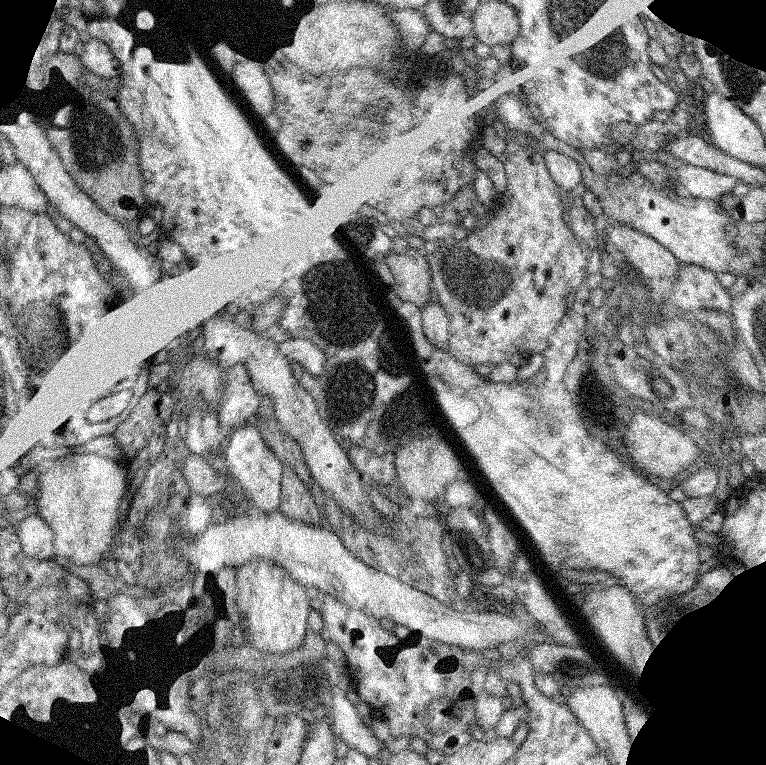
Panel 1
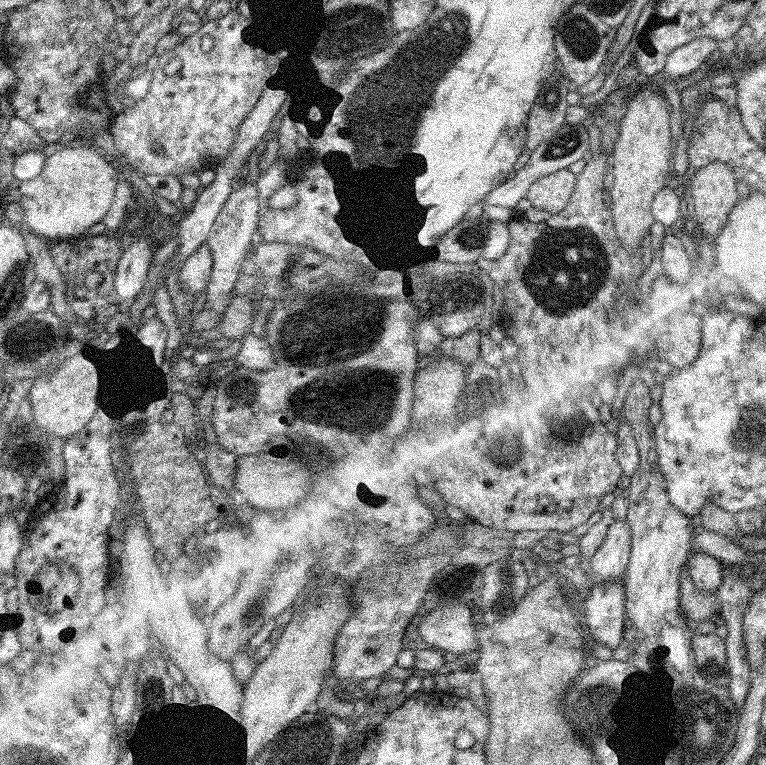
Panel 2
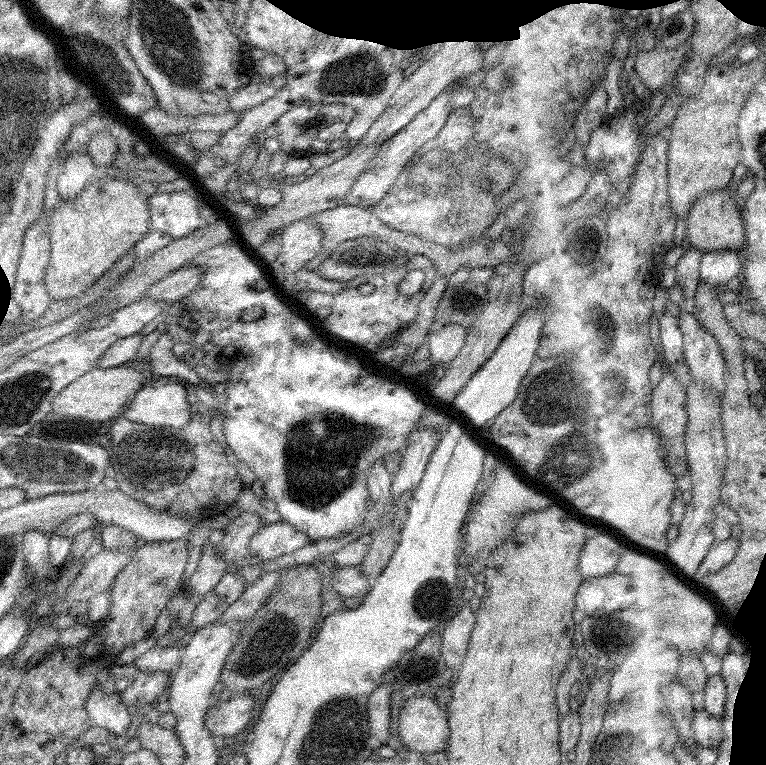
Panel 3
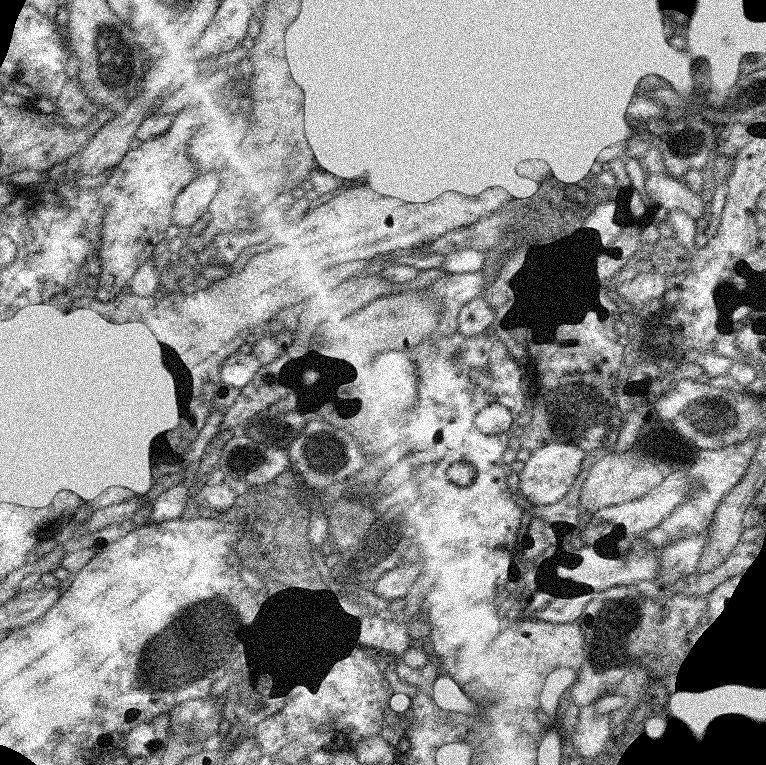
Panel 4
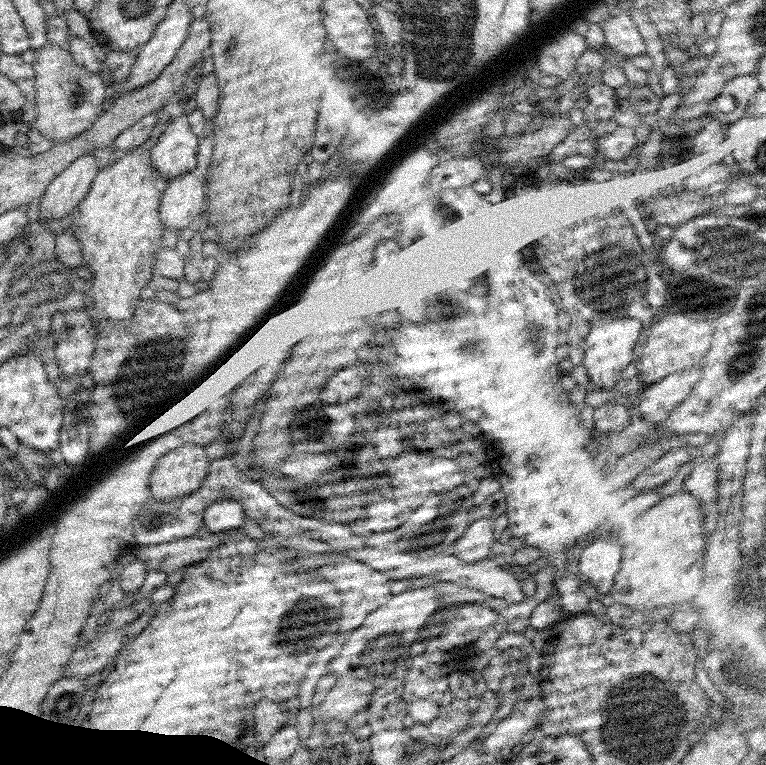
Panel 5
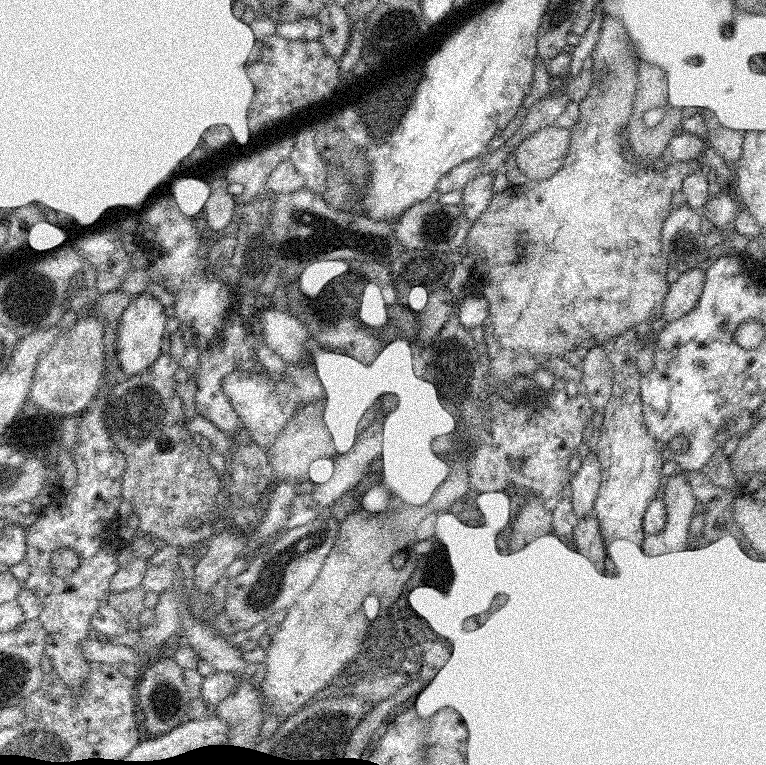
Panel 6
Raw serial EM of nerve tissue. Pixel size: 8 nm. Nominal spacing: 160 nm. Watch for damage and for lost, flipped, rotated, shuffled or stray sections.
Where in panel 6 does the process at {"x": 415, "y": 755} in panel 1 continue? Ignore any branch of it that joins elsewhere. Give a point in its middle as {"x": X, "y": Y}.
{"x": 1, "y": 586}

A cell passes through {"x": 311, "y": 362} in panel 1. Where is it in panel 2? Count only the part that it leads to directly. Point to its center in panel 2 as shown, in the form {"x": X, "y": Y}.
{"x": 257, "y": 356}

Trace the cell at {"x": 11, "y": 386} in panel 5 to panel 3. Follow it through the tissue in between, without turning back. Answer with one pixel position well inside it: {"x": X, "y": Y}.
{"x": 701, "y": 354}

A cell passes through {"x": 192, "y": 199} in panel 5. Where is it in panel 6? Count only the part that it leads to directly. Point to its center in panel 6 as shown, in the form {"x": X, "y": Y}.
{"x": 585, "y": 486}

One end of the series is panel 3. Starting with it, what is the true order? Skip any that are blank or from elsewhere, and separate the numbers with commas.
3, 5, 4, 6, 2, 1

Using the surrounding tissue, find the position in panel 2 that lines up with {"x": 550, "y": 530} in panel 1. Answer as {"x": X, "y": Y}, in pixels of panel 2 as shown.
{"x": 336, "y": 603}

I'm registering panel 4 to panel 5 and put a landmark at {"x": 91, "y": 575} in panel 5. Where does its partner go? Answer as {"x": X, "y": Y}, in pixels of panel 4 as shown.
{"x": 7, "y": 551}

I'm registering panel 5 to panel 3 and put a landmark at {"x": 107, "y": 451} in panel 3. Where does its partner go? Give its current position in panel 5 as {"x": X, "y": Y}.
{"x": 660, "y": 270}

